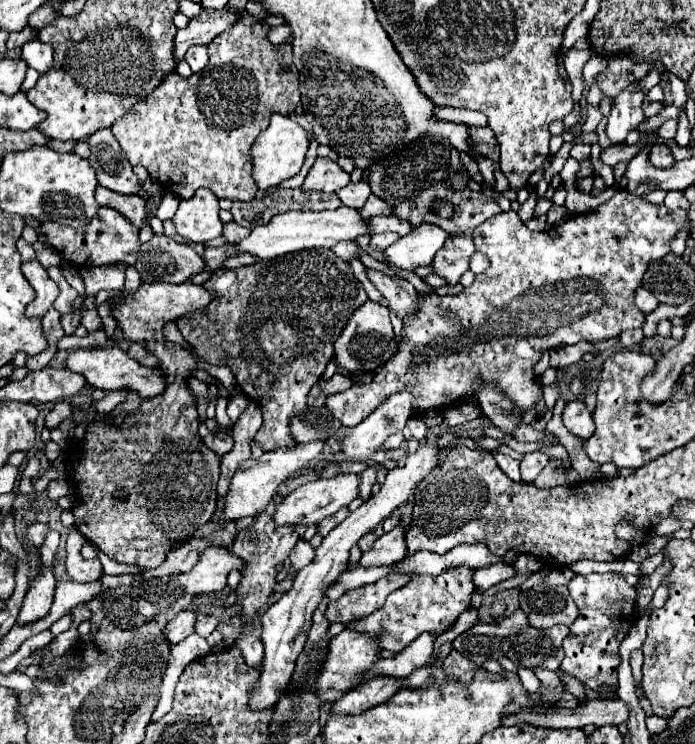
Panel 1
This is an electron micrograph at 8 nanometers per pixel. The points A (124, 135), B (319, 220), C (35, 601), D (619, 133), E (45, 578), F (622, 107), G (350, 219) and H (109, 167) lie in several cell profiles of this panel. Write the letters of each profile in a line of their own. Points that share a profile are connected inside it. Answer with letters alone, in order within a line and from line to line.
A
B G
C E
D F
H

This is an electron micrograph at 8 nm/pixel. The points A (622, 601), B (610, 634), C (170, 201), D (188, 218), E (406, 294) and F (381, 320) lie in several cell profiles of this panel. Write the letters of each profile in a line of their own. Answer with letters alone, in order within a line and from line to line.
A B
C
D
E
F

